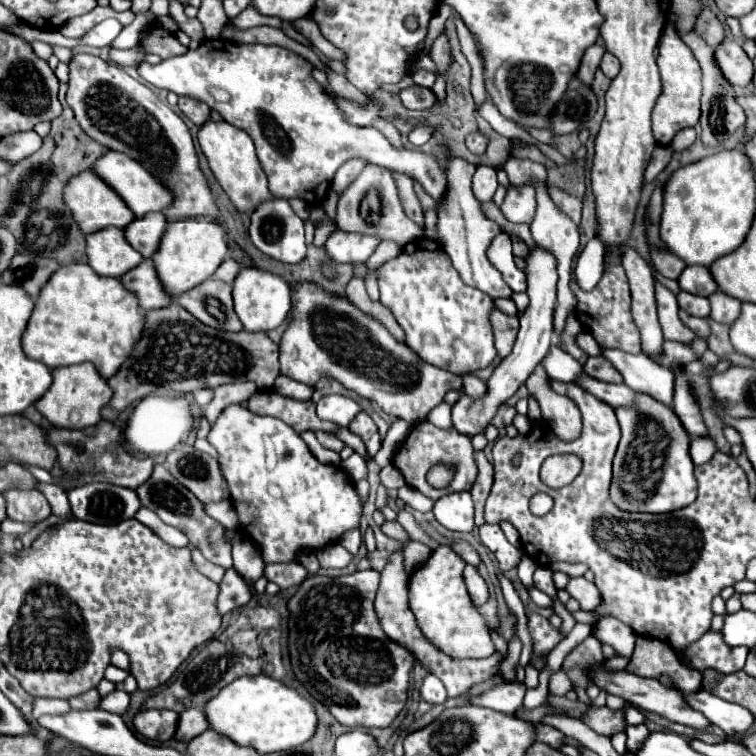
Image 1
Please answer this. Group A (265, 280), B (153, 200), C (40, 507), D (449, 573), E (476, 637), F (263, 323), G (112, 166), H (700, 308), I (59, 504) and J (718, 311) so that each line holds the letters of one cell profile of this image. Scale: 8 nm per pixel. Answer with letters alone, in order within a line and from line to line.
A F
B G
C
D E
H
I
J

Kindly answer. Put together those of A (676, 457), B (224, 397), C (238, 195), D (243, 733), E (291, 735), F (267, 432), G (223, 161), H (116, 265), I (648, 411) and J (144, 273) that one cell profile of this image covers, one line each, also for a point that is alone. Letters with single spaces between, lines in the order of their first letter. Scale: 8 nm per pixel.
A I
B
C G
D E
F
H
J

